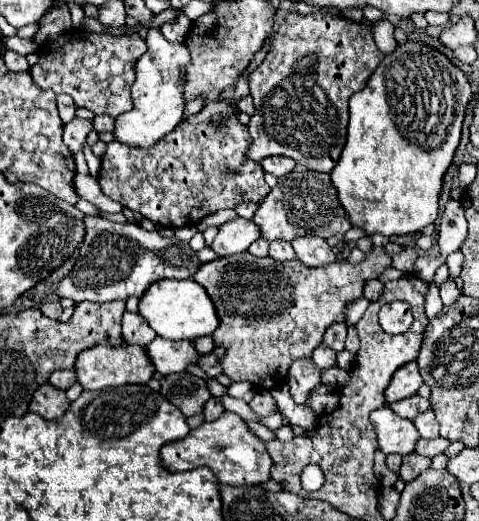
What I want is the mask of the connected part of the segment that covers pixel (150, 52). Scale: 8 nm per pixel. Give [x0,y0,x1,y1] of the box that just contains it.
[113,26,189,148]

